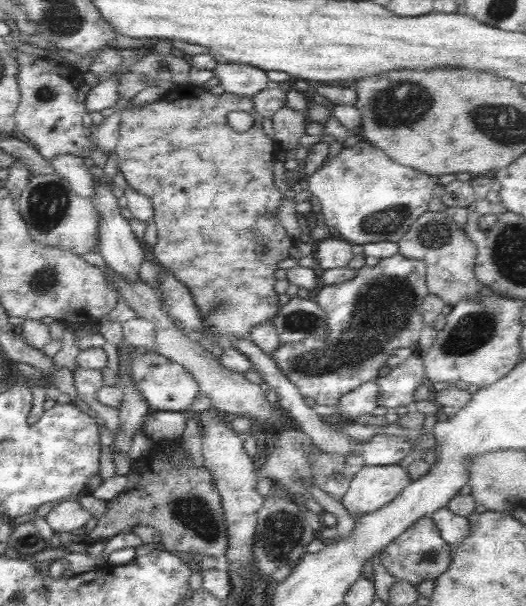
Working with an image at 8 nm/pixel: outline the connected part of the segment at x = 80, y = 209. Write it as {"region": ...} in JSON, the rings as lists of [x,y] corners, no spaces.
{"region":[[[57,174],[32,175],[17,202],[33,241],[46,247],[57,246],[78,256],[99,254],[98,215],[91,198],[77,195],[64,177]]]}

